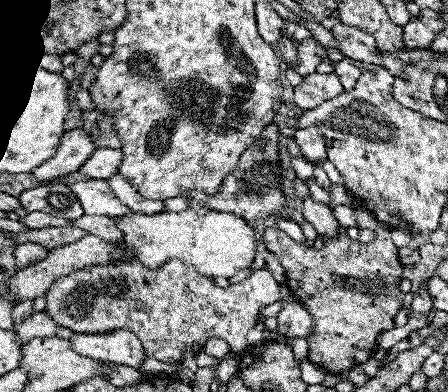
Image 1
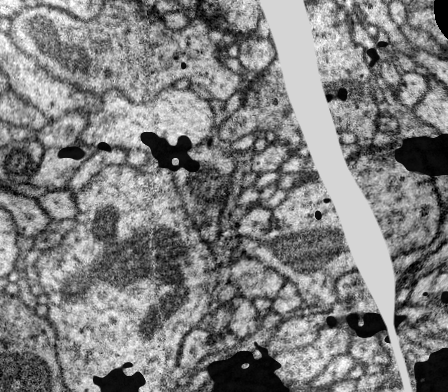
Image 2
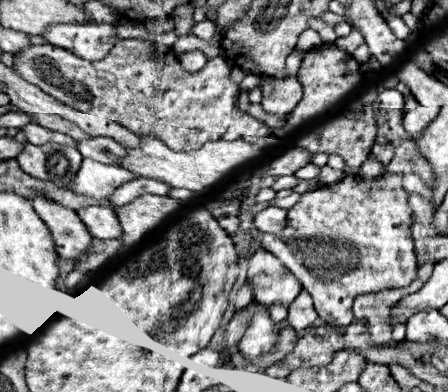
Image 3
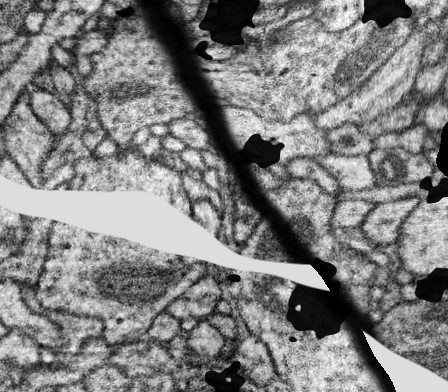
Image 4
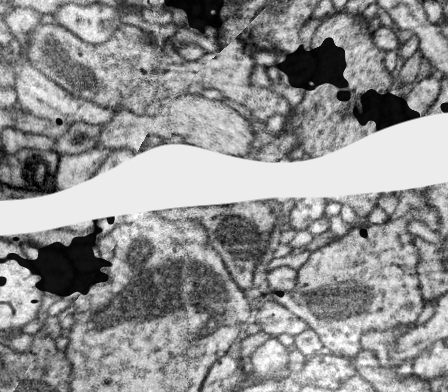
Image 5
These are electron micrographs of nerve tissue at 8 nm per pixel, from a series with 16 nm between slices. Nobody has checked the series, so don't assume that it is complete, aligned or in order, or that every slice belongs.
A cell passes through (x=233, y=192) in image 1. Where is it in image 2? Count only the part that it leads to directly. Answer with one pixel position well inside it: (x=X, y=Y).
(x=204, y=174)

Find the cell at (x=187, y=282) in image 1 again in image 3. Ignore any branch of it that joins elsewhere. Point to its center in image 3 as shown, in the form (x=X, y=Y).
(x=140, y=89)

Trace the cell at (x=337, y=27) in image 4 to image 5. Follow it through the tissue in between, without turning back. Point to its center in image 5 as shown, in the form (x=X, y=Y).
(x=93, y=24)

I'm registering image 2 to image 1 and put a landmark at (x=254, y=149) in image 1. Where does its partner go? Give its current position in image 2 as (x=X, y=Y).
(x=196, y=213)

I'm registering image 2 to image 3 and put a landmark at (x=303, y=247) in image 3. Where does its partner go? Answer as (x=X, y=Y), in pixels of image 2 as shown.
(x=288, y=246)

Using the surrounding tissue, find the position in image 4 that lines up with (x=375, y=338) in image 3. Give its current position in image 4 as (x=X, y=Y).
(x=73, y=359)

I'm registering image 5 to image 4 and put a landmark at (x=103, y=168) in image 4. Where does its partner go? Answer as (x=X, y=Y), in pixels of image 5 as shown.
(x=379, y=234)

